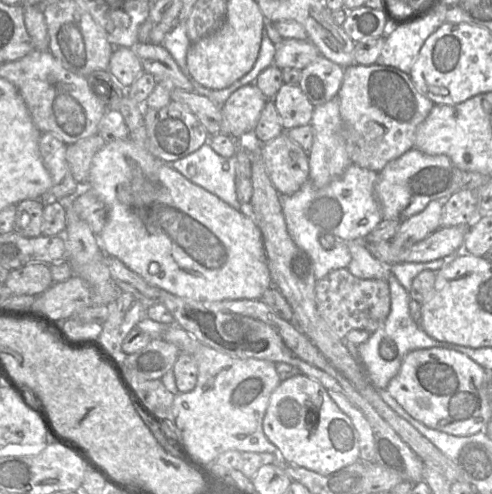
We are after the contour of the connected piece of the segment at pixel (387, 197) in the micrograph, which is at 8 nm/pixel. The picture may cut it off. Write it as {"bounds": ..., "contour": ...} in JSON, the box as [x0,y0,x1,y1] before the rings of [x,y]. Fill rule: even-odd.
{"bounds":[374,148,463,223],"contour":[[[417,148],[410,149],[399,158],[387,163],[378,173],[374,191],[383,219],[402,223],[423,211],[429,202],[444,201],[459,191],[462,176],[463,171],[458,169],[446,155],[428,155]]]}

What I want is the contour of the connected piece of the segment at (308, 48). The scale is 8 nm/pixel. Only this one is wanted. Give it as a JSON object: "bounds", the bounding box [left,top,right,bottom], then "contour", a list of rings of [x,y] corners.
{"bounds":[273,39,319,70],"contour":[[[283,39],[276,45],[273,64],[282,70],[285,68],[302,70],[319,56],[318,49],[309,40]]]}

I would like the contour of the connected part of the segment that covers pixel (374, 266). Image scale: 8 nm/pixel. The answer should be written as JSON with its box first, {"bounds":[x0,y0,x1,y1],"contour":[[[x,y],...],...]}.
{"bounds":[347,242,390,281],"contour":[[[347,242],[351,261],[347,267],[352,275],[359,279],[377,279],[388,281],[390,270],[377,260],[369,251],[367,243]]]}

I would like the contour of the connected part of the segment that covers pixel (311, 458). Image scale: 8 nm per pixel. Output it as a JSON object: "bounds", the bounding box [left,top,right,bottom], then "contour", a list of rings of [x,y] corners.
{"bounds":[263,372,360,475],"contour":[[[301,372],[281,381],[272,392],[263,431],[284,460],[318,474],[328,475],[360,460],[359,434],[350,418],[339,409],[326,388]]]}

